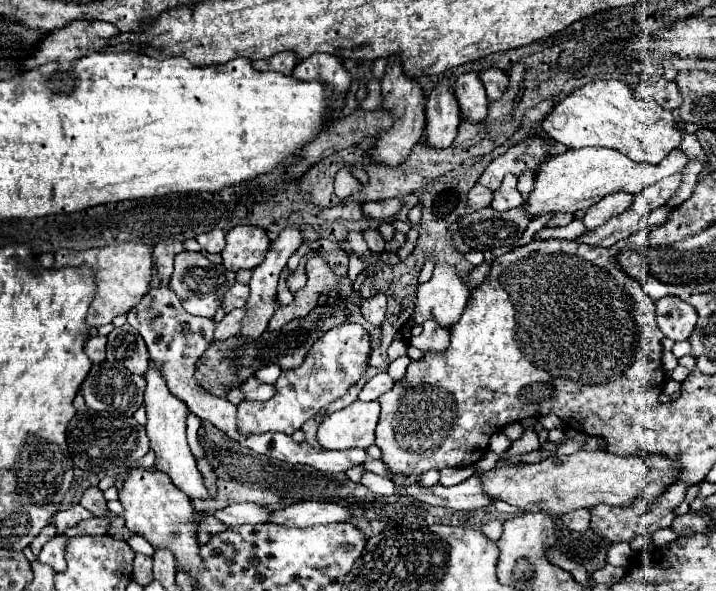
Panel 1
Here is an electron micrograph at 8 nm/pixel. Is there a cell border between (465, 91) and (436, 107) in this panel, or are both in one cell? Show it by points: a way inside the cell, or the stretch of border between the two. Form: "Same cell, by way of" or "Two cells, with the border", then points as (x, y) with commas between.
Two cells, with the border (452, 87), (454, 93), (456, 94), (456, 99), (459, 103), (459, 108), (461, 111), (461, 120)

